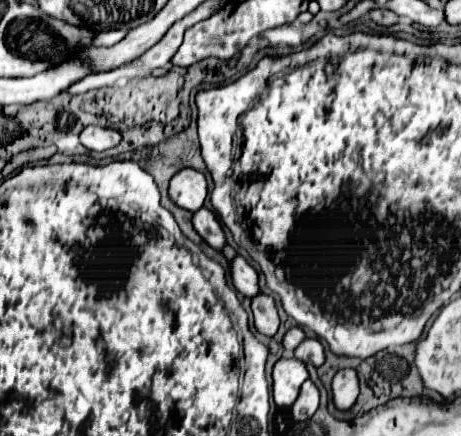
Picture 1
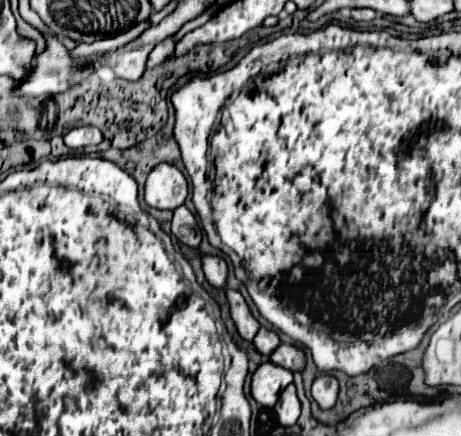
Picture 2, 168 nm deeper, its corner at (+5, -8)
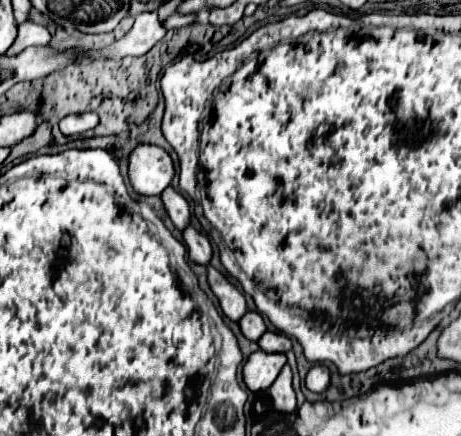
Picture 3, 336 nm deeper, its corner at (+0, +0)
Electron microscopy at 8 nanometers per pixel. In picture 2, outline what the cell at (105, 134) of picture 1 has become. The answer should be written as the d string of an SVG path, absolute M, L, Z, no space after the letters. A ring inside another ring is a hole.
M76 126L76 128L70 128L64 136L64 144L72 150L78 150L78 148L84 148L84 146L96 146L102 142L102 132L94 126Z

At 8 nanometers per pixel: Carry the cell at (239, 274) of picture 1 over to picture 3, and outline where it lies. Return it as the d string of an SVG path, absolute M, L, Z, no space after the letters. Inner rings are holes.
M189 226L183 232L185 244L189 246L189 258L201 266L209 266L211 258L213 258L213 246L209 242L207 236L203 236L201 232L197 232L193 226Z

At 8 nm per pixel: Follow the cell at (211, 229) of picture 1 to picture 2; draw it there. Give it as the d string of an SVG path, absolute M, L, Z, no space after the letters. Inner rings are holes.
M180 206L180 208L174 208L174 216L172 216L172 234L186 246L192 246L192 248L198 248L200 246L200 238L202 238L202 232L196 224L196 218L194 214L186 208L186 206Z

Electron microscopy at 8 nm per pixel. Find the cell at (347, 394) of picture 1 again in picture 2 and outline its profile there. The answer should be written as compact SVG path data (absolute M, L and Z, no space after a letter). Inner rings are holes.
M322 374L312 382L310 394L322 410L330 410L338 400L338 380L330 374Z

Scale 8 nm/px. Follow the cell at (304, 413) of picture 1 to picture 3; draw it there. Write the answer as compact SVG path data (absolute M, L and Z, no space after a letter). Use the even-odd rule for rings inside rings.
M285 366L281 370L281 376L277 376L277 380L273 382L273 386L269 388L269 394L273 398L275 410L279 410L283 414L293 414L297 410L297 396L295 396L291 380L293 380L291 368Z

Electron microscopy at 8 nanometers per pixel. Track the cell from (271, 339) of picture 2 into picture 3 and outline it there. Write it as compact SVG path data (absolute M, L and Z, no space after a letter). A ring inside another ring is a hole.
M247 312L247 314L241 318L239 326L241 326L241 332L245 334L245 338L249 338L249 340L253 340L253 342L257 342L257 340L267 332L267 326L265 326L263 316L257 314L257 312Z

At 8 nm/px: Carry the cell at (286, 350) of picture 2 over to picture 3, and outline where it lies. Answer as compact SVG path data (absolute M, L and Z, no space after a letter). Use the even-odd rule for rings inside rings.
M267 332L267 336L261 336L259 346L265 352L281 352L281 354L285 354L293 348L291 340L285 334L279 334L279 332Z

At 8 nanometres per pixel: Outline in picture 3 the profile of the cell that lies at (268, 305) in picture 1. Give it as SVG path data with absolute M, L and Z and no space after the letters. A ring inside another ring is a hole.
M207 266L209 272L209 284L211 290L215 292L215 296L219 298L221 310L225 312L227 318L231 318L233 322L239 322L241 316L247 314L247 302L241 290L237 290L219 270L215 270L213 266Z

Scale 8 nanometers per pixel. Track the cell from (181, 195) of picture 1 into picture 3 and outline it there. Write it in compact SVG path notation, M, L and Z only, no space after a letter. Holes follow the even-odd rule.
M139 144L129 156L129 180L135 192L143 196L161 196L171 186L175 166L171 156L151 144Z

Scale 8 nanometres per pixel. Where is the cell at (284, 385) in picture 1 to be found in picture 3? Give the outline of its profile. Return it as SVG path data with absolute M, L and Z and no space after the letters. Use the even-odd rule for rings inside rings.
M257 350L249 356L249 360L243 366L243 380L247 388L253 392L267 390L275 382L275 378L279 376L285 364L287 364L285 354L269 354L269 352Z

